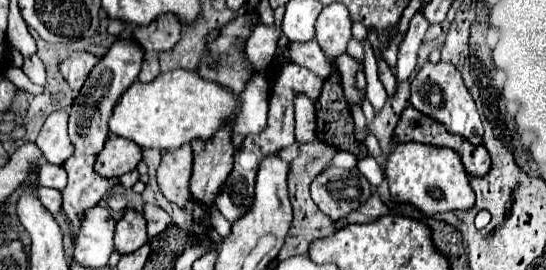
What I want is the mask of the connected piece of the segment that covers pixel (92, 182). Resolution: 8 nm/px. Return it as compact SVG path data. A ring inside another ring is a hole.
M118 38L108 54L94 66L90 76L86 78L82 90L78 92L72 108L70 108L70 122L68 132L70 140L74 144L74 154L66 160L64 170L68 172L68 186L62 190L62 210L68 216L72 224L72 234L76 236L76 228L80 226L80 218L86 208L92 208L102 198L106 198L112 192L112 186L118 184L118 178L102 178L94 172L94 162L98 152L104 148L104 142L108 138L108 118L112 114L112 106L122 96L122 90L126 90L140 72L140 64L144 58L144 50L132 42L132 38Z

